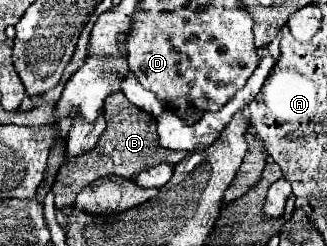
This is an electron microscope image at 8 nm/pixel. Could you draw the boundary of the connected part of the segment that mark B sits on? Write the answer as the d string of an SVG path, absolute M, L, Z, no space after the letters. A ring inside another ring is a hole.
M125 94L109 96L105 100L103 114L105 114L105 120L107 120L107 130L99 138L97 146L91 152L87 152L83 156L77 156L75 160L71 160L69 164L59 168L57 182L53 184L55 208L73 206L77 192L81 188L89 186L93 180L97 180L101 176L115 174L115 176L123 176L123 178L131 178L133 180L143 170L149 170L149 168L159 166L163 162L169 164L169 166L175 166L187 156L187 152L173 152L173 150L163 148L159 144L159 138L157 138L157 122L155 122L155 118L151 114L147 114L145 110L133 106L125 98Z

